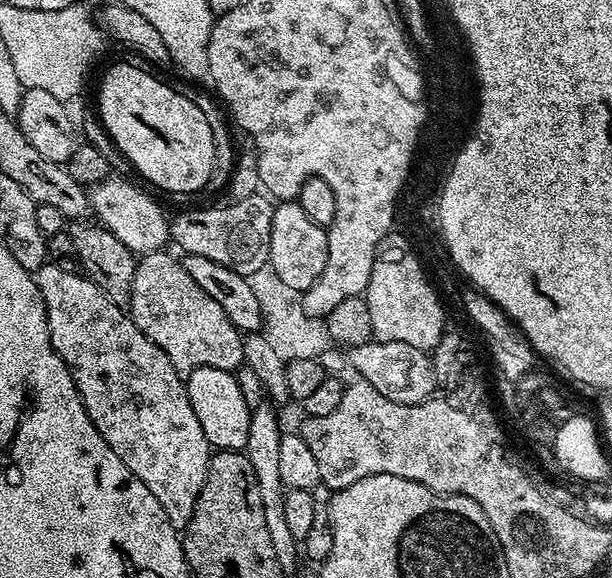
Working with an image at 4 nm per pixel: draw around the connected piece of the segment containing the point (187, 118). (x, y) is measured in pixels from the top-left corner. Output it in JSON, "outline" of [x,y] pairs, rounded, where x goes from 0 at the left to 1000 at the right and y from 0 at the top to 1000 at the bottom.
{"outline":[[[183,112],[163,140],[163,209],[203,272],[243,313],[275,334],[320,334],[338,322],[350,289],[350,227],[342,197],[332,196],[301,161],[260,140],[222,112]]]}

